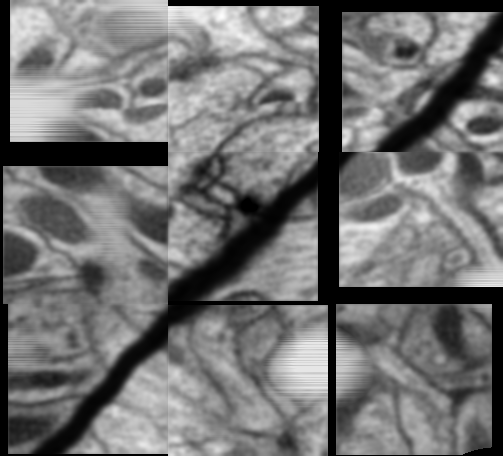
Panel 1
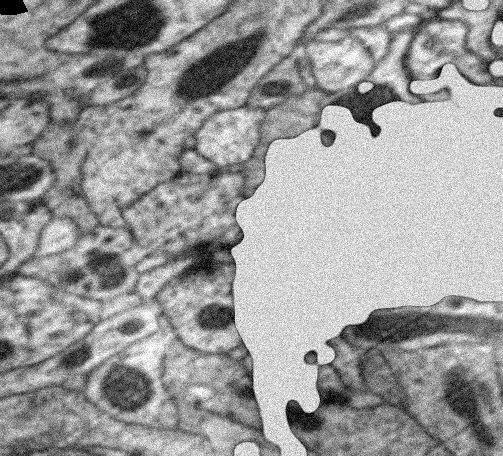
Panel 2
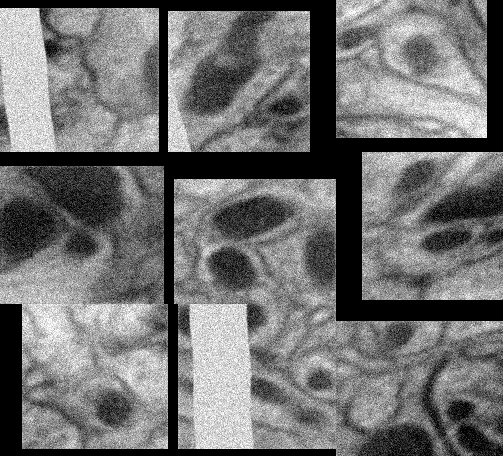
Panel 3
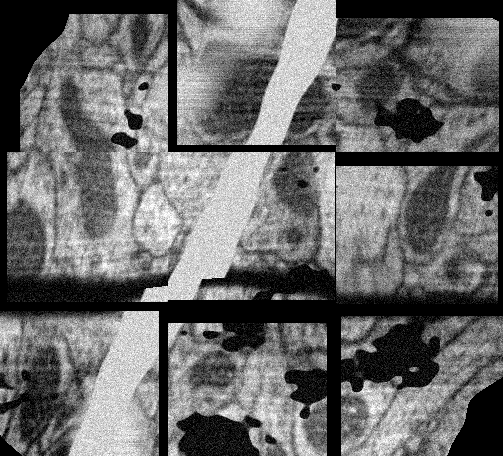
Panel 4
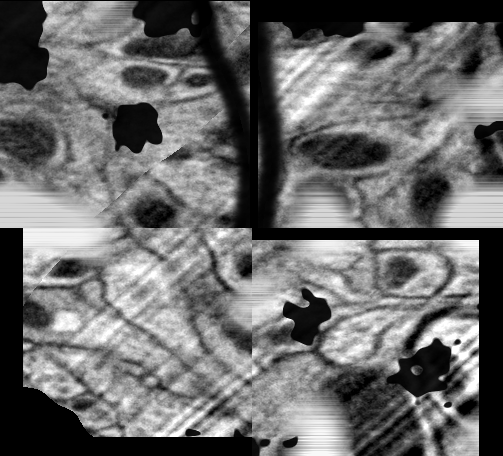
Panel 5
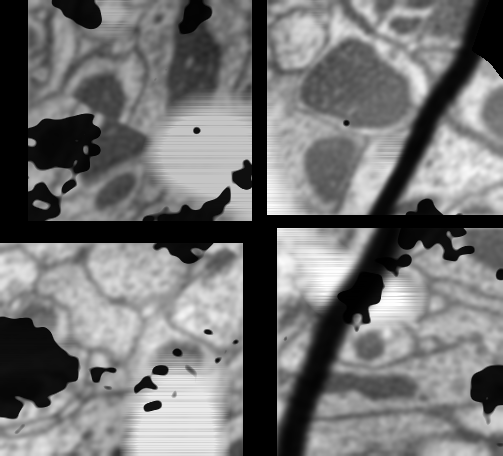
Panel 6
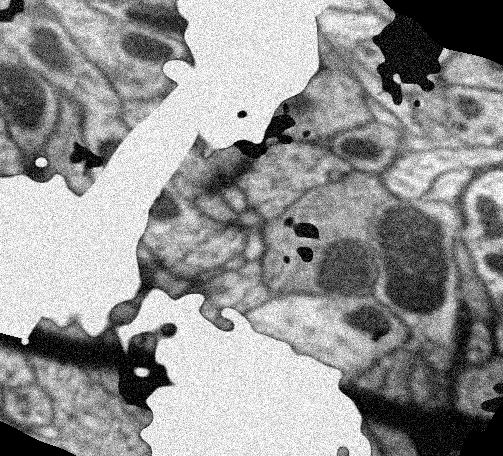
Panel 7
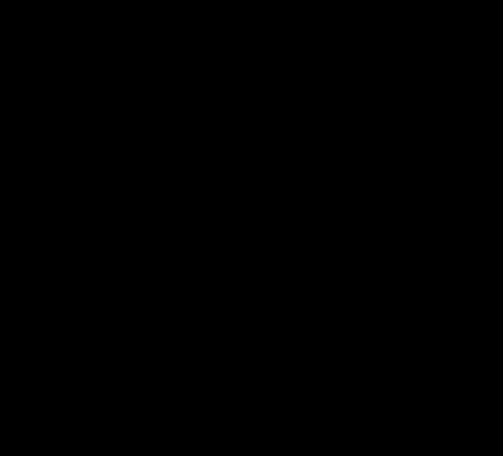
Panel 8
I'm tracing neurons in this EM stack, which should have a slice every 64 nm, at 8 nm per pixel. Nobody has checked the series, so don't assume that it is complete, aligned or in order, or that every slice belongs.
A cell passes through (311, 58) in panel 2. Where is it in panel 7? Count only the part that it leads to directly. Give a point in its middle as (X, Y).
(412, 177)

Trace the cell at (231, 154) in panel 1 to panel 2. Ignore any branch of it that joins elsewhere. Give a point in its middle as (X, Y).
(228, 138)

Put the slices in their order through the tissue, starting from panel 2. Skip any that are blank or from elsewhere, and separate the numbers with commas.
2, 4, 6, 3, 5, 7, 1

